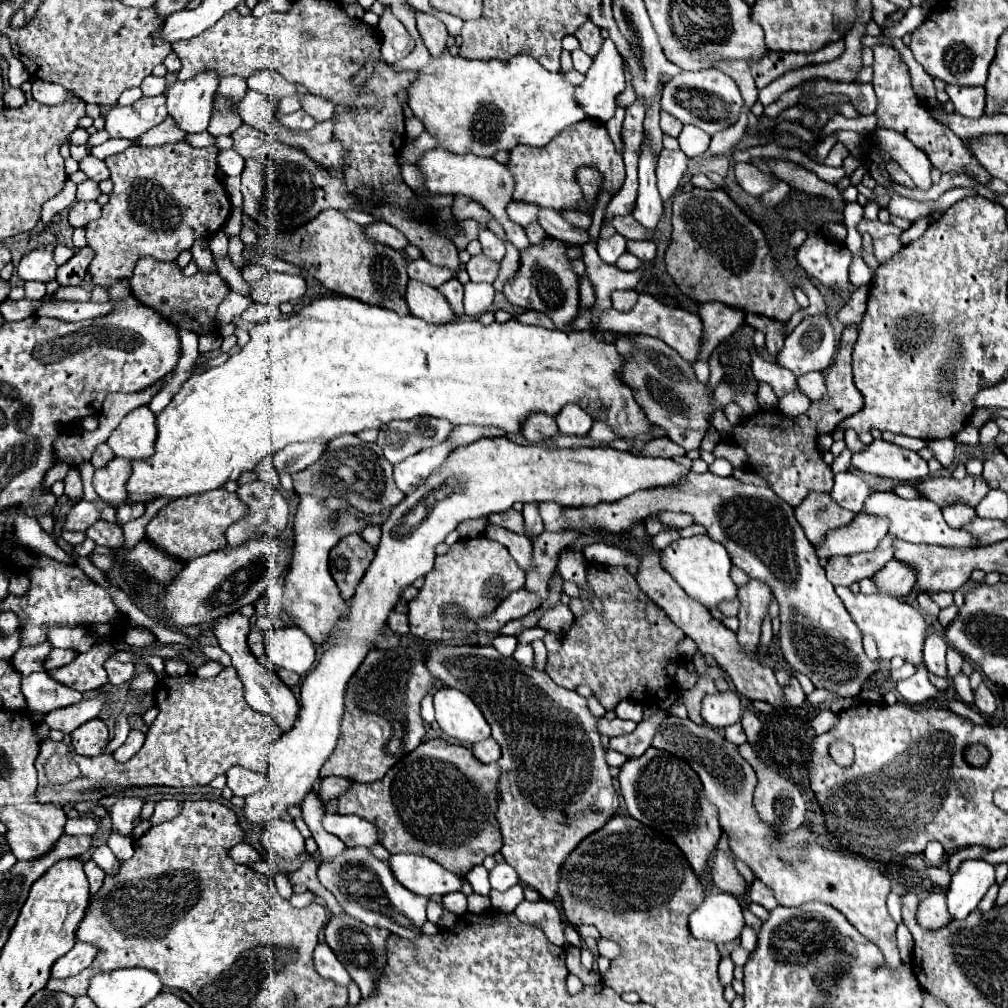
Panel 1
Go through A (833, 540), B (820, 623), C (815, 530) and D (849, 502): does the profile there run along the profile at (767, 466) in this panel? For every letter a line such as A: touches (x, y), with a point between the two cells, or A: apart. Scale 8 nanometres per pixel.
A: apart
B: touches (779, 496)
C: touches (809, 493)
D: touches (832, 483)

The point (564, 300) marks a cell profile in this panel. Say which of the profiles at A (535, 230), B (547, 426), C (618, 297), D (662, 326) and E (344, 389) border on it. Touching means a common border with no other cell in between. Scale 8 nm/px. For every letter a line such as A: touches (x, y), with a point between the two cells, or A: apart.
A: touches (539, 243)
B: apart
C: apart
D: touches (574, 319)
E: touches (561, 330)

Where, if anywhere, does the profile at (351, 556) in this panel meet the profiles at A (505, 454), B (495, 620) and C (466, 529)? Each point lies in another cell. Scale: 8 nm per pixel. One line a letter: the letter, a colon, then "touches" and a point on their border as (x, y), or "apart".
A: touches (363, 575)
B: apart
C: apart

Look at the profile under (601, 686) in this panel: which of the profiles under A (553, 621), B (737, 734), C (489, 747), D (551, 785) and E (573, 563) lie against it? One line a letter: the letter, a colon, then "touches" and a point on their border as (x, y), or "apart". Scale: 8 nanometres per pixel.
A: touches (569, 629)
B: apart
C: apart
D: touches (557, 684)
E: touches (586, 579)

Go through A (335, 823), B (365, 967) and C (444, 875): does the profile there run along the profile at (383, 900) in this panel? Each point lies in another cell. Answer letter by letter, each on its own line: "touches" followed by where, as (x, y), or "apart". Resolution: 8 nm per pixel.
A: touches (358, 845)
B: touches (367, 924)
C: touches (402, 884)

